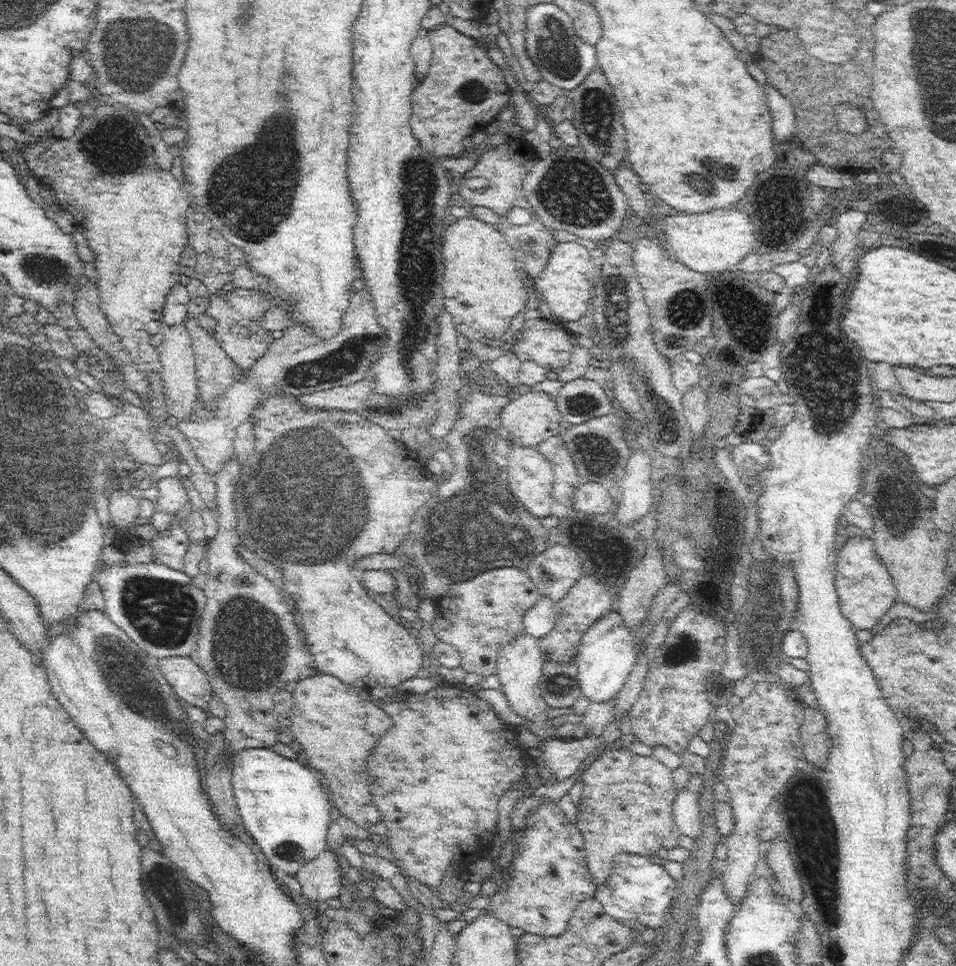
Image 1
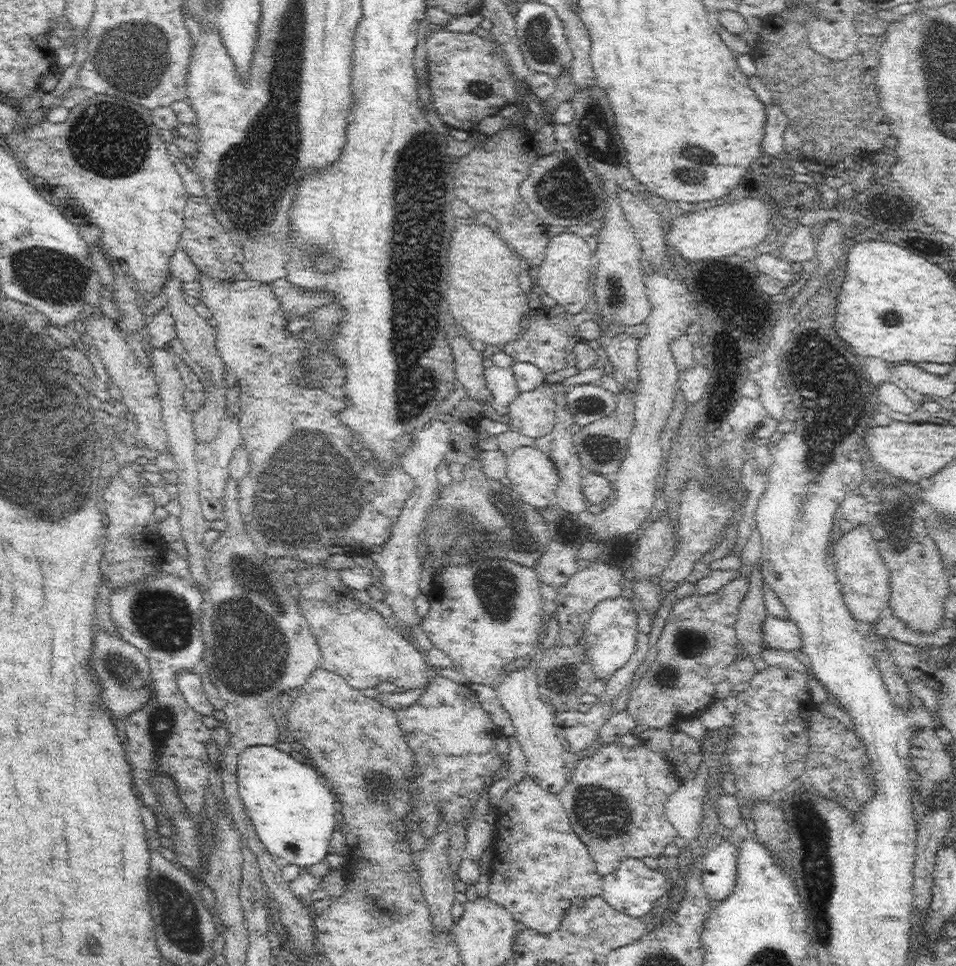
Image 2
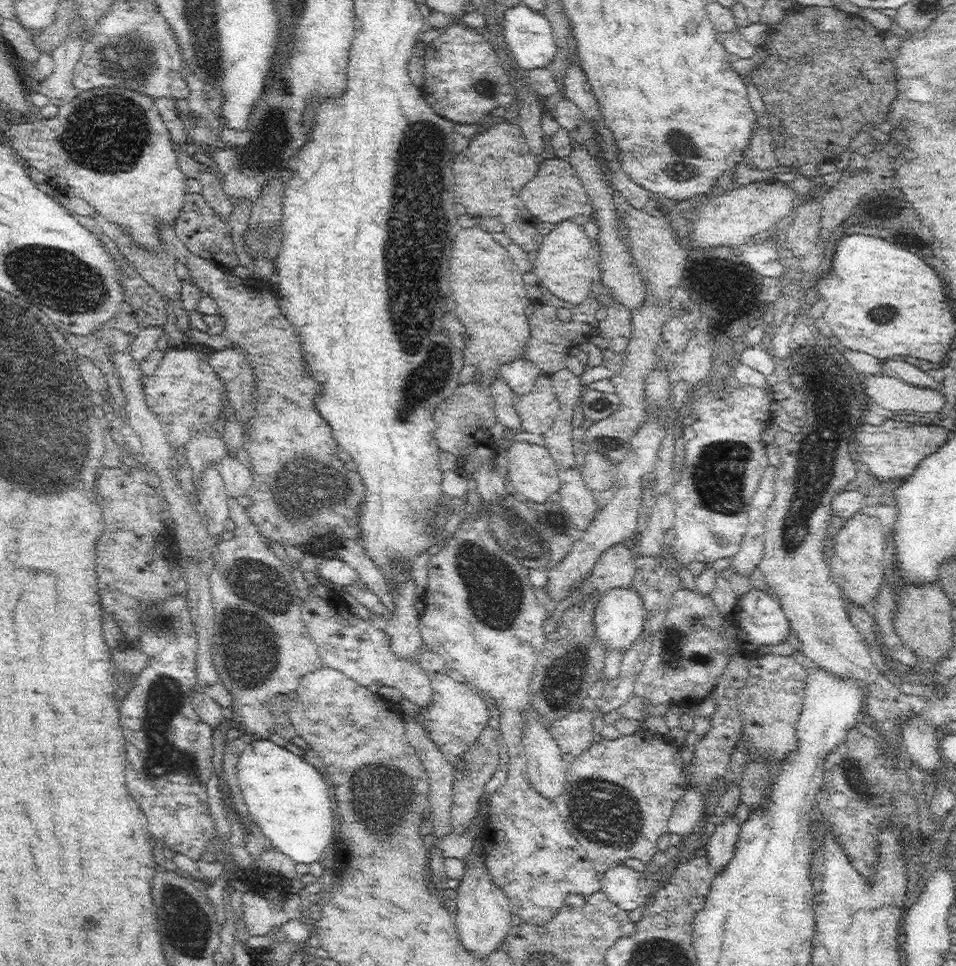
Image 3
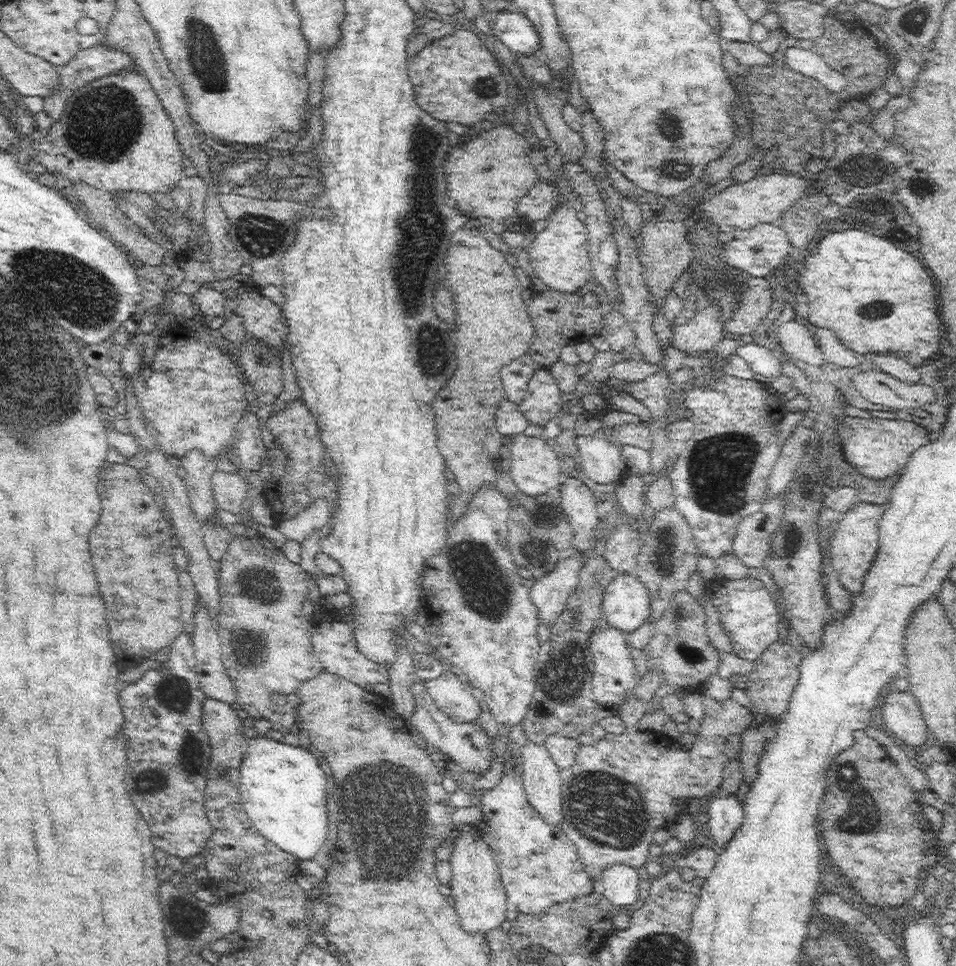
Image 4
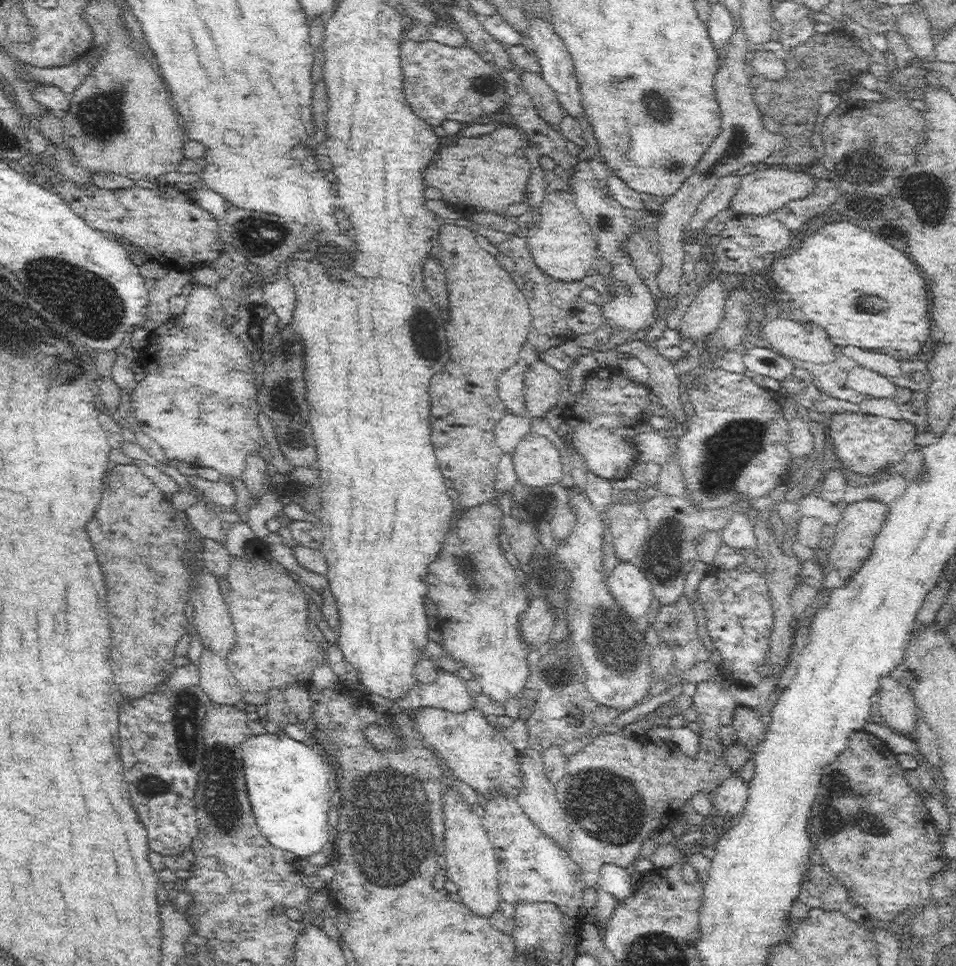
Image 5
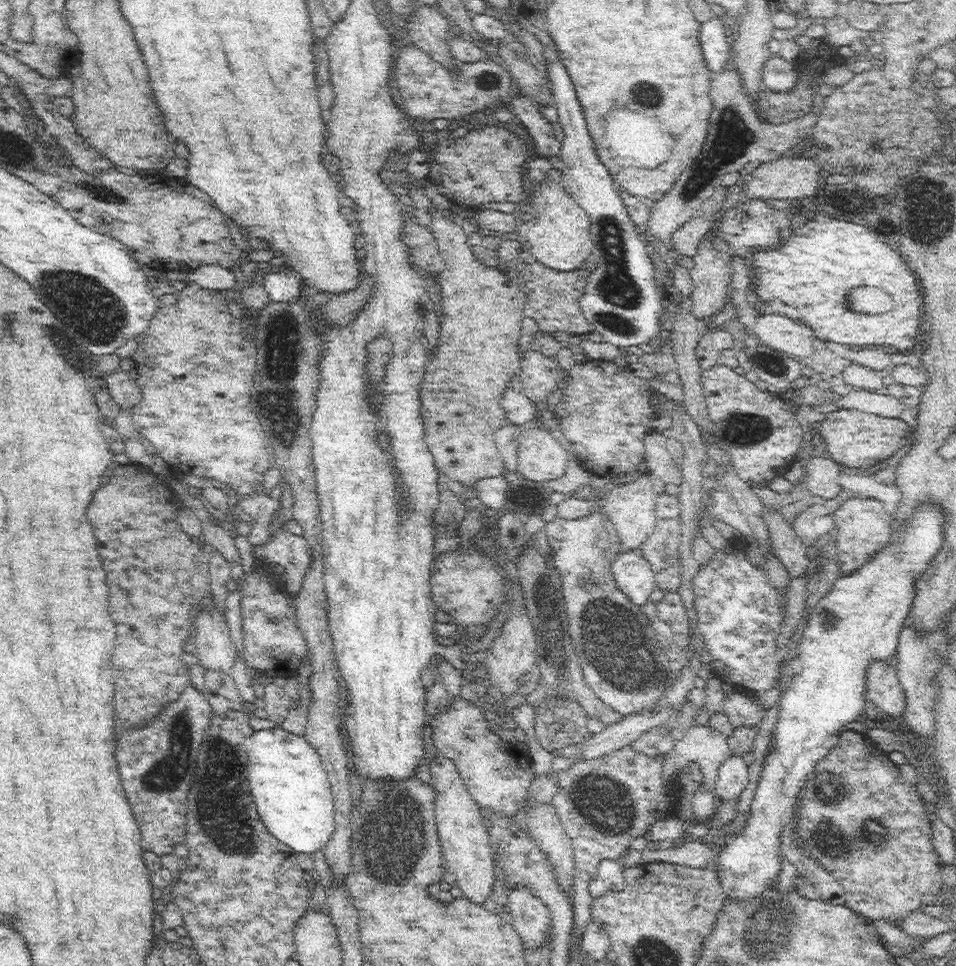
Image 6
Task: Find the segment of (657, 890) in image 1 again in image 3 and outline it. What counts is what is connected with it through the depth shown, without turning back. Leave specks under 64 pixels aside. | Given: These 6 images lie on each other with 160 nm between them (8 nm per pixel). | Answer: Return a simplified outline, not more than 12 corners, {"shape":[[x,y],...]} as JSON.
{"shape":[[623,864],[604,872],[601,890],[626,912],[652,896],[643,873]]}

